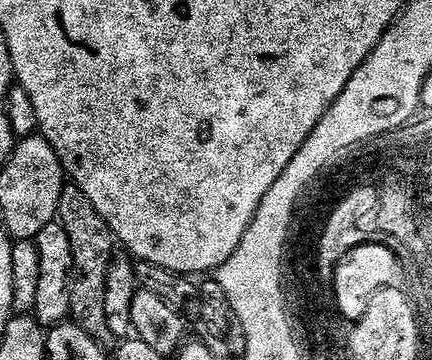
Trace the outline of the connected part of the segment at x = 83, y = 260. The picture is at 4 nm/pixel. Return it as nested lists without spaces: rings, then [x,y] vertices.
[[[73,182],[63,183],[56,219],[64,226],[64,234],[68,234],[68,246],[72,246],[72,266],[68,282],[69,319],[79,324],[94,340],[109,341],[111,335],[104,314],[104,278],[106,267],[112,259],[110,251],[116,248],[114,234],[108,222],[100,218],[96,206],[88,202],[88,194],[84,194],[84,190],[80,190]]]

